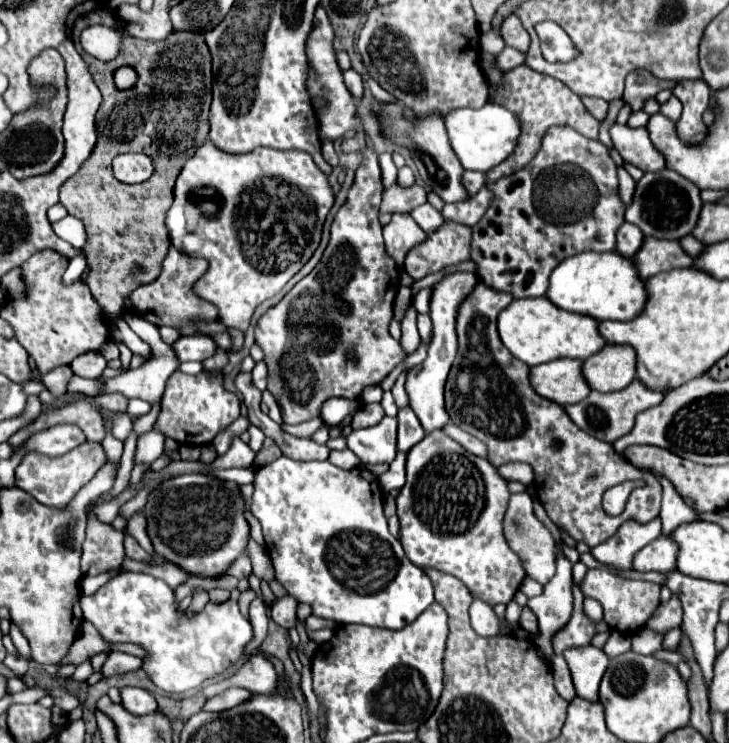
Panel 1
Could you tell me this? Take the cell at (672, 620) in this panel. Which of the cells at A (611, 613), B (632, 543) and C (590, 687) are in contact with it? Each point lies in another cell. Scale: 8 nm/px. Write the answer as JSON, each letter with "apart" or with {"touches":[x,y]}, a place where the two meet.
{"A":{"touches":[651,614]},"B":"apart","C":"apart"}

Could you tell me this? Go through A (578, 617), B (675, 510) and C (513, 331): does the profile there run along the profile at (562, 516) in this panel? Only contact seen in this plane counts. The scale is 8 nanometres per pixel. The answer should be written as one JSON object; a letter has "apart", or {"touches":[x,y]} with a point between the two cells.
{"A":"apart","B":{"touches":[661,487]},"C":{"touches":[501,339]}}

